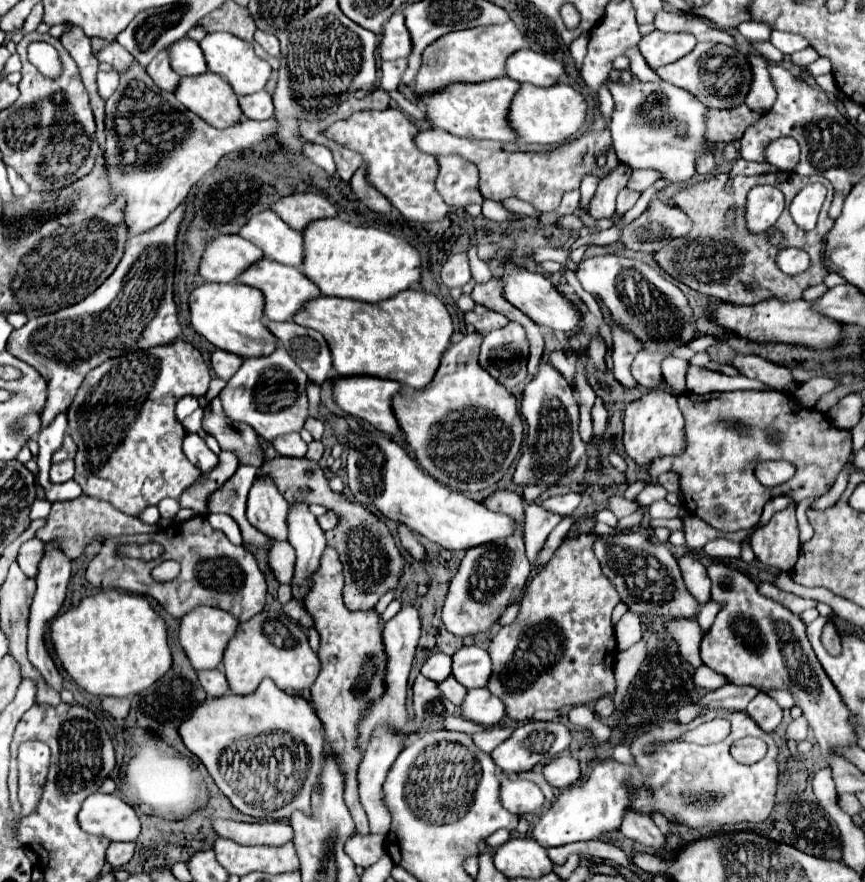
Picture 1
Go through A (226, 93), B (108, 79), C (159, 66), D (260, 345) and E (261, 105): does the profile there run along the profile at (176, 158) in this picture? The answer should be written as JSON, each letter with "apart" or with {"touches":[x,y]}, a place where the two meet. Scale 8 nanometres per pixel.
{"A":{"touches":[201,116]},"B":{"touches":[116,87]},"C":{"touches":[154,83]},"D":"apart","E":{"touches":[258,120]}}

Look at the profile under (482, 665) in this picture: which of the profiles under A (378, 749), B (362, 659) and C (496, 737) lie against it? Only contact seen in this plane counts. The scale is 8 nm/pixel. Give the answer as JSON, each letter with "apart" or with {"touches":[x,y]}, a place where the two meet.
{"A":"apart","B":"apart","C":"apart"}

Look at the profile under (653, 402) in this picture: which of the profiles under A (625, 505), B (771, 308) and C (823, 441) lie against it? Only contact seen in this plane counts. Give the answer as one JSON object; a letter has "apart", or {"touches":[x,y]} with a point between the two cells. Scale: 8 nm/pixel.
{"A":"apart","B":"apart","C":{"touches":[672,454]}}

